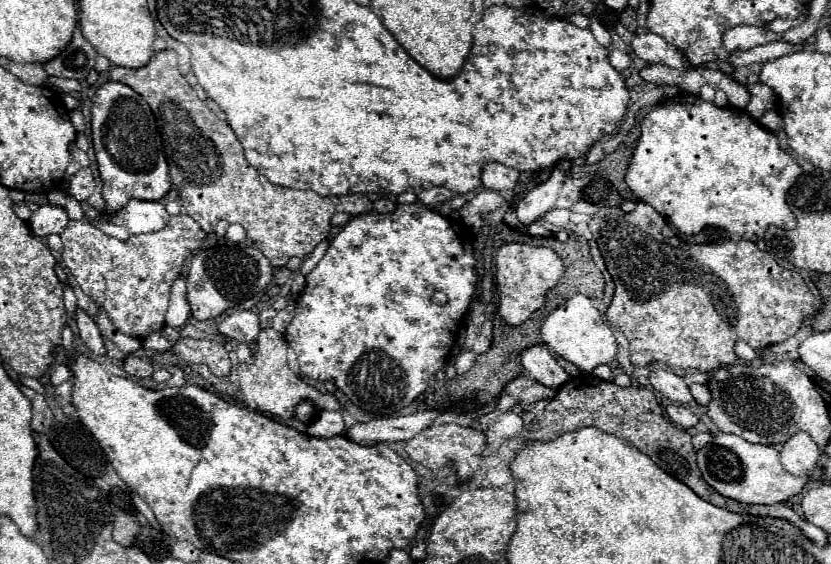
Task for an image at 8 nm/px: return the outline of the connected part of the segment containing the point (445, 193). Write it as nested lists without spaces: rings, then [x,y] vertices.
[[[433,186],[433,188],[427,188],[427,190],[419,192],[417,200],[423,202],[423,204],[427,204],[427,206],[435,206],[435,204],[441,204],[443,200],[447,200],[447,198],[451,198],[451,196],[453,196],[453,194],[451,194],[447,188],[443,188],[443,186]]]

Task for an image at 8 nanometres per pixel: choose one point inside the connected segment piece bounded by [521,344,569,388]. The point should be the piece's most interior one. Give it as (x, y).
(537, 360)

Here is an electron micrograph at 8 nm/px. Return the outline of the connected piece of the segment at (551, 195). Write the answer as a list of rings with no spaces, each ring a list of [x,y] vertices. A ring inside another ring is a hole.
[[[559,160],[555,170],[551,172],[551,176],[543,182],[537,184],[533,190],[529,190],[523,200],[517,204],[517,220],[525,226],[533,224],[537,218],[541,218],[543,214],[547,214],[557,198],[559,198],[559,190],[563,186],[563,180],[567,176],[567,172],[571,170],[571,162],[569,160]]]

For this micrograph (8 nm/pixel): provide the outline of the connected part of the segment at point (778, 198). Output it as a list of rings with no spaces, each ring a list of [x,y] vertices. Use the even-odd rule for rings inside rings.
[[[687,96],[687,104],[665,100],[645,116],[625,182],[639,200],[651,204],[683,234],[697,234],[705,226],[721,226],[733,240],[757,242],[767,226],[795,228],[795,216],[785,202],[785,192],[799,172],[801,168],[795,160],[779,148],[777,136],[745,110],[733,106],[719,108],[697,96]]]

